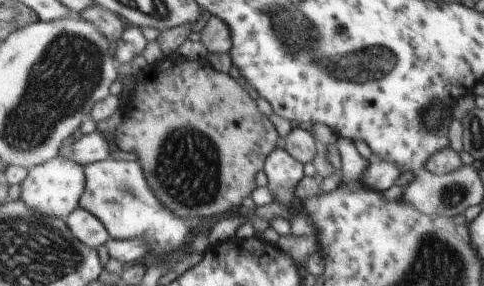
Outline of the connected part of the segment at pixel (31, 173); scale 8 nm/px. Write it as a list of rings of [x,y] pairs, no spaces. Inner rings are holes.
[[[57,155],[53,160],[28,169],[21,183],[20,199],[32,212],[65,221],[79,206],[85,193],[86,174],[82,165]]]

